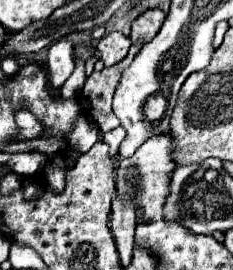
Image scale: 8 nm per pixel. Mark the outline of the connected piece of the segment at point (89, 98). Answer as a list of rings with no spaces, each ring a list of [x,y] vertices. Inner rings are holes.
[[[134,42],[124,60],[120,60],[118,64],[114,64],[110,68],[104,68],[102,72],[92,72],[92,76],[86,80],[86,84],[80,92],[80,104],[82,104],[84,112],[98,122],[102,134],[120,126],[120,122],[116,120],[116,116],[112,112],[114,90],[120,82],[122,72],[130,66],[130,62],[134,60],[134,56],[138,54],[140,48],[142,48],[142,42]]]

